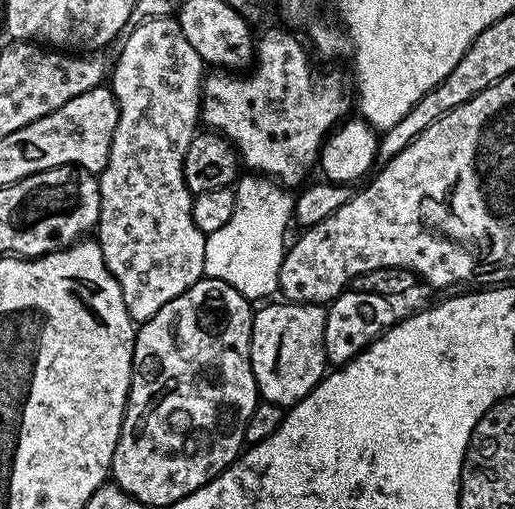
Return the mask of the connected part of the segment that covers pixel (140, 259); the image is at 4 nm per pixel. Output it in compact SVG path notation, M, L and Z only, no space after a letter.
M173 16L148 18L143 24L132 27L124 35L120 46L121 55L118 56L117 63L114 66L112 63L111 66L111 89L117 101L117 124L115 136L111 140L109 159L104 170L99 174L101 184L101 220L99 223L101 235L99 235L99 241L103 260L107 264L111 276L115 276L115 280L119 284L119 292L123 292L123 304L127 304L127 312L134 323L140 324L146 322L151 316L155 316L155 312L159 312L159 308L163 308L163 304L167 304L171 300L175 300L175 296L187 292L187 288L194 286L205 273L205 239L207 236L197 227L193 219L194 194L188 190L188 186L184 182L184 157L187 156L187 150L190 148L193 138L199 133L197 122L199 126L202 121L201 95L203 83L207 77L207 66L201 61L199 52L195 52L195 48L191 48L191 44L187 44L187 36L181 34L181 25Z

